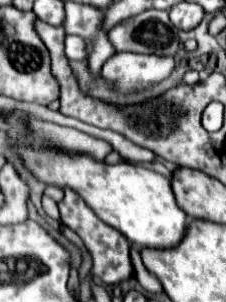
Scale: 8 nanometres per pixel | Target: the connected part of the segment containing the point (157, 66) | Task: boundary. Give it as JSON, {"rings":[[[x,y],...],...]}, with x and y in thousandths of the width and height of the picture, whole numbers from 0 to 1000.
{"rings":[[[518,172],[456,212],[447,252],[509,272],[527,305],[571,305],[712,272],[765,225],[774,205],[757,185]]]}

